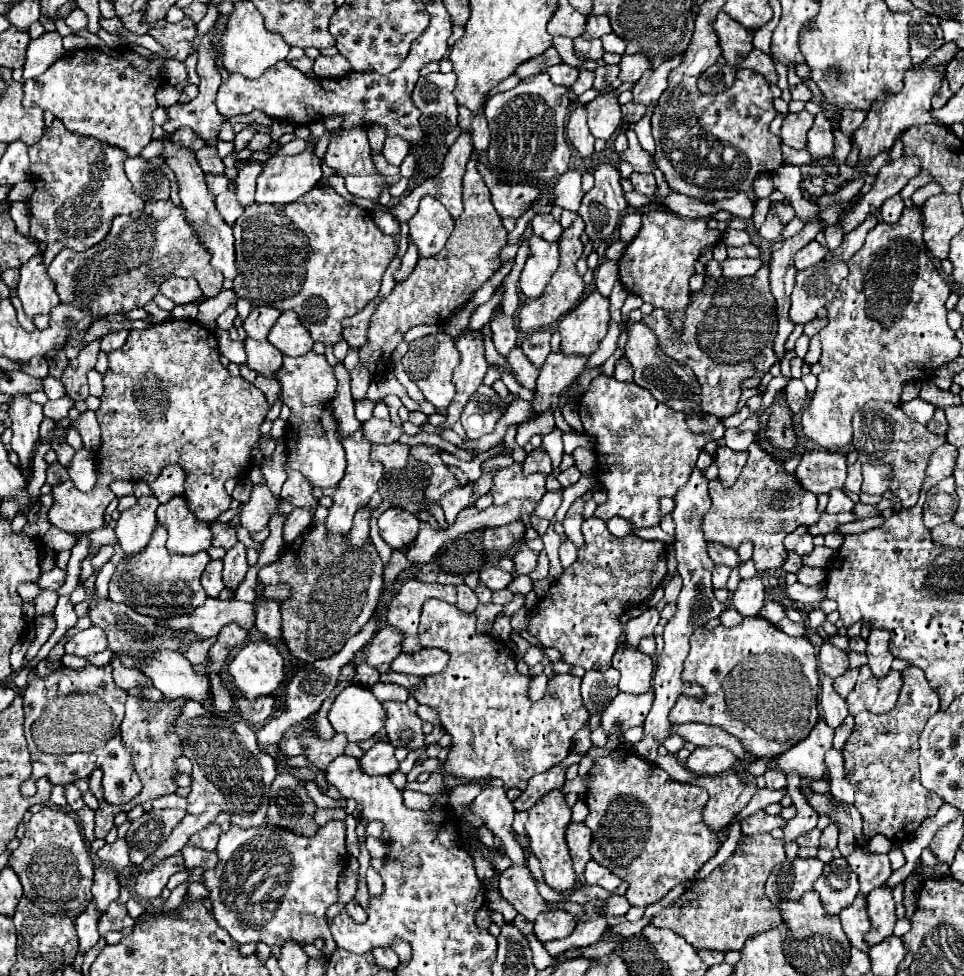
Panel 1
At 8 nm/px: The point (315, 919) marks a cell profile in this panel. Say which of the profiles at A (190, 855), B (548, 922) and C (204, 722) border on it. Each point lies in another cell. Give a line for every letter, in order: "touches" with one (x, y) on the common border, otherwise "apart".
A: touches (217, 862)
B: apart
C: touches (245, 828)

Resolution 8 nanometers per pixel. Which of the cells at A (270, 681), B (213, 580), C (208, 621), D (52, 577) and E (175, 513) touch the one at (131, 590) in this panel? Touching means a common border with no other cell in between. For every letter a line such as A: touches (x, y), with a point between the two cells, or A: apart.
A: apart
B: touches (201, 581)
C: touches (184, 614)
D: apart
E: touches (175, 553)

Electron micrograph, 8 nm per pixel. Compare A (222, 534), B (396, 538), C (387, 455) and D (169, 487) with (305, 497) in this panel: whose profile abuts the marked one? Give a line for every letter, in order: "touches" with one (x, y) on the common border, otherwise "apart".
A: apart
B: apart
C: apart
D: apart

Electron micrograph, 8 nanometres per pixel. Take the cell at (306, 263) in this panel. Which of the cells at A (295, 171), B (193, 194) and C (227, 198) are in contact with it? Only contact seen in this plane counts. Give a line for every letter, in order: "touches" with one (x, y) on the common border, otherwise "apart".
A: touches (288, 202)
B: touches (234, 252)
C: touches (240, 216)

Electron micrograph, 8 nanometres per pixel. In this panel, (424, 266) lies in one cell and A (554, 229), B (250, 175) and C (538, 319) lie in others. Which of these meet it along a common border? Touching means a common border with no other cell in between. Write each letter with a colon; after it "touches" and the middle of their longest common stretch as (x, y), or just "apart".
A: apart
B: apart
C: apart

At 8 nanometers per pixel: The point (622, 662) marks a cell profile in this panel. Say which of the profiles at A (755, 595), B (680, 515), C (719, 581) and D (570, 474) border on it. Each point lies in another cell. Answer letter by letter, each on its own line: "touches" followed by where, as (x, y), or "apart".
A: apart
B: touches (652, 673)
C: apart
D: apart

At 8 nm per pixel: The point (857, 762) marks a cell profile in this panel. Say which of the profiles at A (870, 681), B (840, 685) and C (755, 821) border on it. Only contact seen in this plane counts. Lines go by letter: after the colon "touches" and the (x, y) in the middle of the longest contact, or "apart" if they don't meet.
A: touches (892, 708)
B: apart
C: apart

